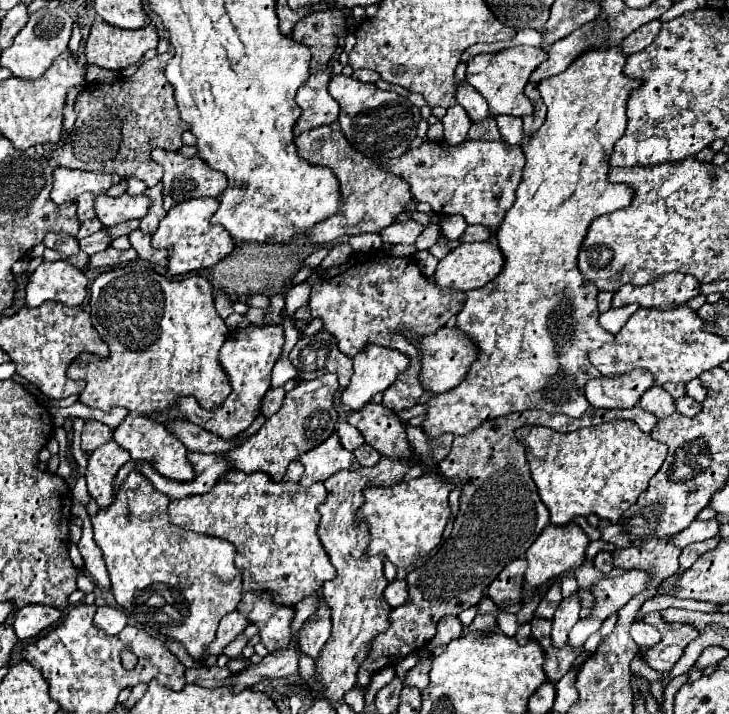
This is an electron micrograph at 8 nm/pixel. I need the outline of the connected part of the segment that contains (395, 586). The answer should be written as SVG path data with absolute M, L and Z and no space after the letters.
M394 580L394 582L390 582L384 598L386 598L386 602L390 602L392 608L402 606L404 602L408 602L408 584L406 584L406 580Z

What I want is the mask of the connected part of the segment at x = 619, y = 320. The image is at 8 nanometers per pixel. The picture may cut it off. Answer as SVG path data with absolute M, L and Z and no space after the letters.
M630 304L630 306L624 306L620 310L608 310L604 314L600 314L600 326L604 330L608 330L610 334L618 334L620 328L628 322L628 318L638 310L636 304Z

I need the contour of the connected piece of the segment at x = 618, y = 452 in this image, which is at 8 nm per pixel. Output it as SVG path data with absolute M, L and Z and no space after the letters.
M606 422L604 426L580 428L576 432L556 432L552 428L542 426L524 426L516 430L518 442L526 448L526 460L530 464L532 480L536 482L540 500L550 510L550 522L564 526L576 514L590 516L596 514L610 522L618 522L618 518L636 502L638 494L646 490L650 478L660 470L668 446L656 442L650 434L642 432L634 422Z

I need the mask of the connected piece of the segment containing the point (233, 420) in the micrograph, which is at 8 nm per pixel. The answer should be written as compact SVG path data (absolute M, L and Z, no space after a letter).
M280 324L248 326L234 330L220 350L220 364L226 368L232 384L230 396L214 410L202 410L194 397L178 398L176 406L180 413L190 422L202 426L208 432L218 434L224 440L230 440L242 430L246 430L260 414L260 402L270 388L270 374L276 360L280 358L282 344L284 344L284 329Z

